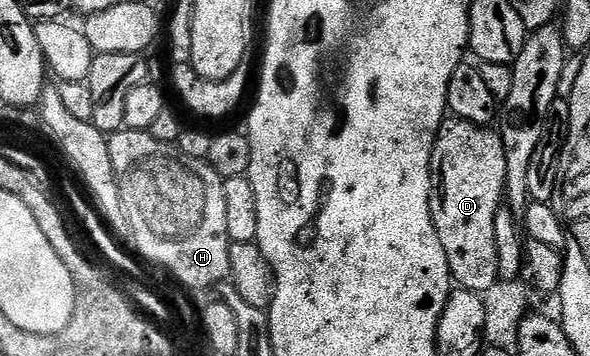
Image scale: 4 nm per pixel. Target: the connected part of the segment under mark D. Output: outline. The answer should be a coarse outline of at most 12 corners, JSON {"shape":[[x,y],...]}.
{"shape":[[447,118],[430,152],[430,212],[451,280],[500,278],[506,194],[493,126]]}

